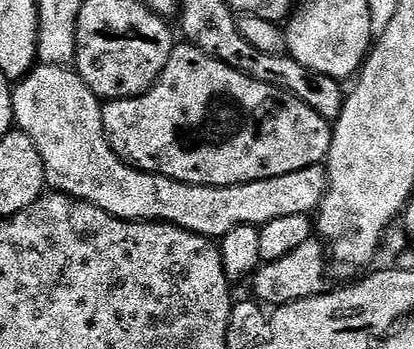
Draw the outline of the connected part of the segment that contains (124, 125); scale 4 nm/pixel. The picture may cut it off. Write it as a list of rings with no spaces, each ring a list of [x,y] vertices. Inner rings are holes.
[[[188,43],[174,44],[171,59],[167,59],[167,67],[163,67],[161,77],[146,92],[137,97],[128,97],[122,101],[105,101],[101,114],[103,127],[109,140],[109,146],[120,155],[122,161],[141,170],[142,173],[157,173],[161,177],[169,177],[173,181],[182,181],[188,185],[210,185],[211,187],[232,187],[233,185],[246,185],[252,181],[275,179],[279,175],[291,175],[291,171],[303,171],[312,165],[321,165],[328,158],[333,130],[330,122],[324,121],[307,103],[295,99],[283,89],[275,85],[259,83],[251,79],[246,73],[238,69],[227,67],[227,63],[219,63],[211,55],[199,51],[194,45]]]

